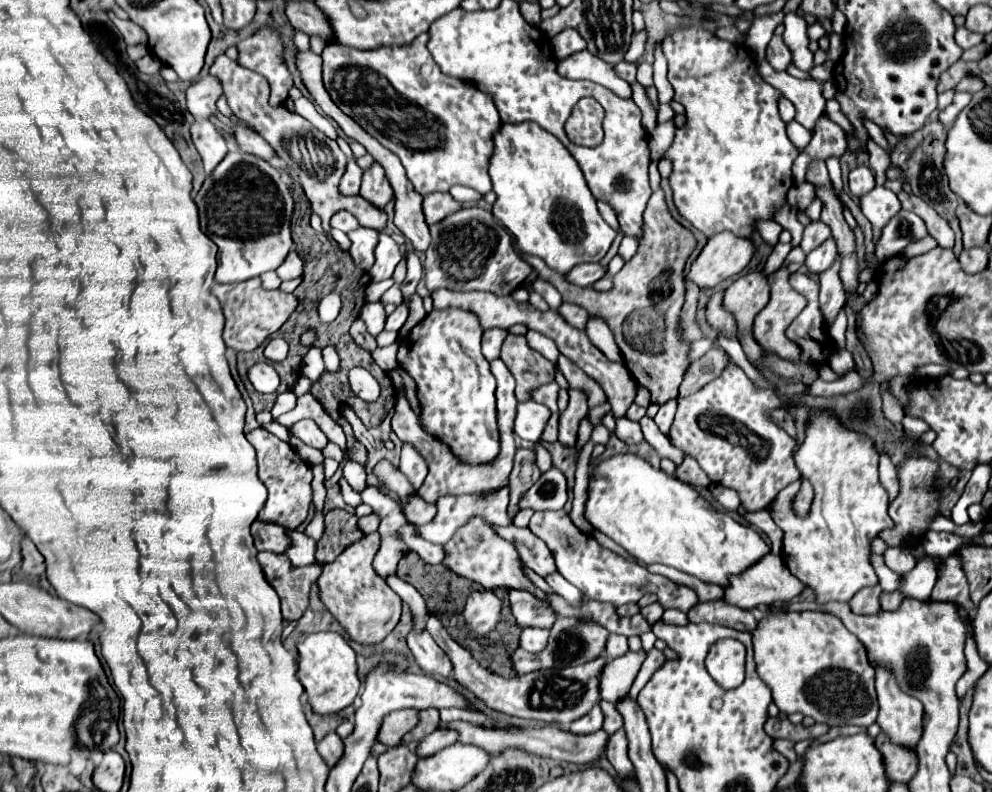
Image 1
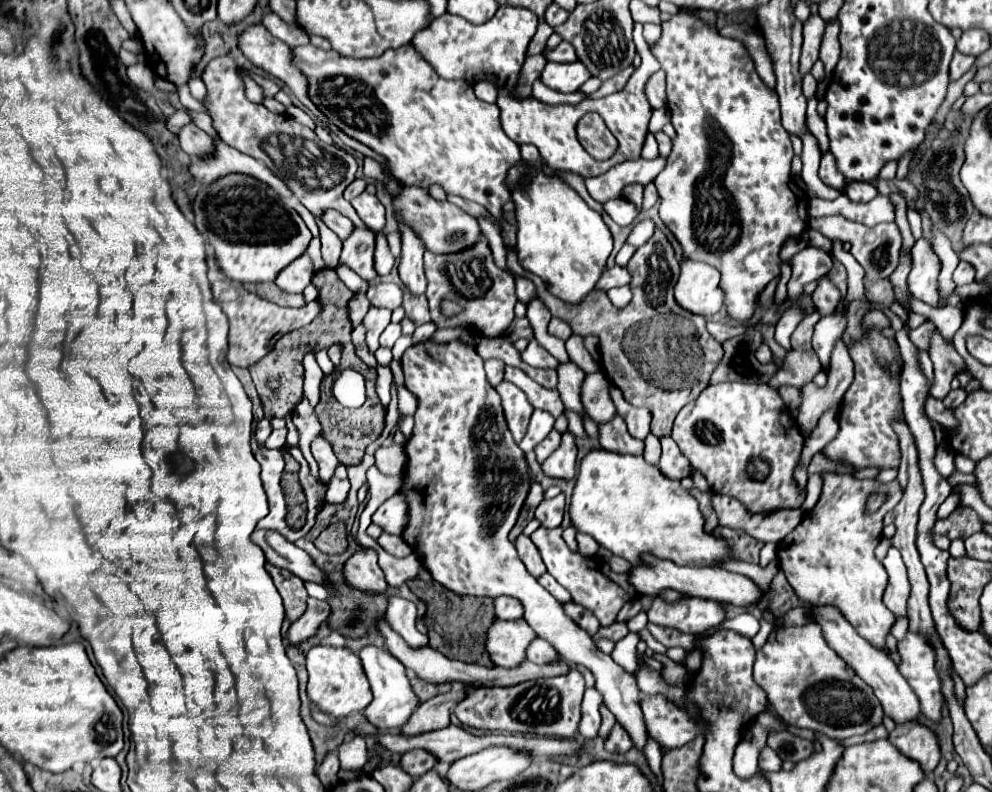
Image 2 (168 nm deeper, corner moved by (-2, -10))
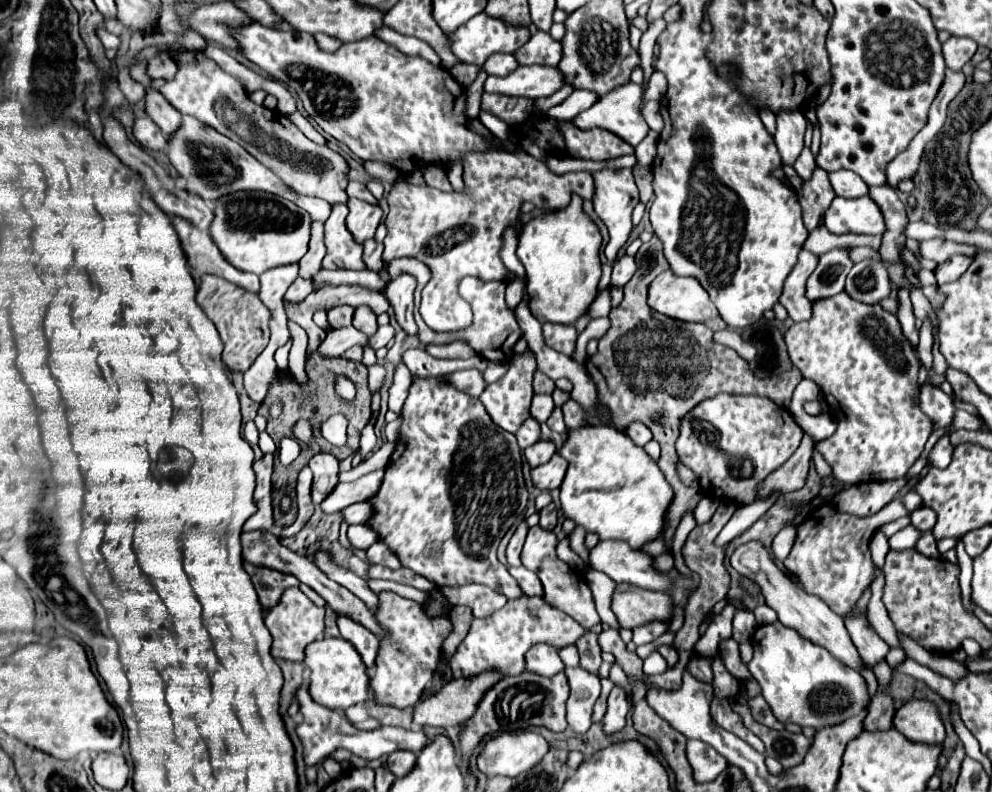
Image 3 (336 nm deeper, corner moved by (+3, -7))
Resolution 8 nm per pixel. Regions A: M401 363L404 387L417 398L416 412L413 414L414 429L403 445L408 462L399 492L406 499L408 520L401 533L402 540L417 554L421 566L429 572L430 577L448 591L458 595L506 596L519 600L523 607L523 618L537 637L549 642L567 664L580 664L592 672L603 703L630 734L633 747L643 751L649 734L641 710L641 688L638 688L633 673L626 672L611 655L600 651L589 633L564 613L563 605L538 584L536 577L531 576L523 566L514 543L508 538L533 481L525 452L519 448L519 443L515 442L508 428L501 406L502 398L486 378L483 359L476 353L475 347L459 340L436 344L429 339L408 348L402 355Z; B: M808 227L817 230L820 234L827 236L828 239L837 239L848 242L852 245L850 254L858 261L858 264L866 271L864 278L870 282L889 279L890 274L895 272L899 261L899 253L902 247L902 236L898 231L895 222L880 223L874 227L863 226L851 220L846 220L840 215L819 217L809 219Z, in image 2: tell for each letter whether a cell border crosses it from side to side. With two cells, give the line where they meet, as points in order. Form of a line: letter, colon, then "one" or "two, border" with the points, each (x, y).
A: one
B: one

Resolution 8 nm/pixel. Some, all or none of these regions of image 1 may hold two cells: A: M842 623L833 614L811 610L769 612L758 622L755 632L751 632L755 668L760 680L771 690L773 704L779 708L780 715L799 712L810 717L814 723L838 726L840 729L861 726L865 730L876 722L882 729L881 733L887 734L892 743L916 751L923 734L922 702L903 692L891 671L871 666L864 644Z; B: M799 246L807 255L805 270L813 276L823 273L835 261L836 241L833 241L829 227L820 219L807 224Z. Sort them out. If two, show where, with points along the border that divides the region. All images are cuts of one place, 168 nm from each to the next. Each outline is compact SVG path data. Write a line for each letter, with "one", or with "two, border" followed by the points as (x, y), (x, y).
A: two, border (875, 668), (874, 687), (878, 703), (876, 721)
B: two, border (830, 237), (822, 241), (807, 255)

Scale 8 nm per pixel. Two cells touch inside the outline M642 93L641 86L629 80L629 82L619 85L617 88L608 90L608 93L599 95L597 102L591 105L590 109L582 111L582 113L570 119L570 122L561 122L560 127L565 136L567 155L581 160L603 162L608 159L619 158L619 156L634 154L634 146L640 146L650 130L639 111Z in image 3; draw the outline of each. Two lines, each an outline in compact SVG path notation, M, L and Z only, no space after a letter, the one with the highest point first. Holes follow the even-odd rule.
M629 80L629 82L619 85L617 88L608 90L608 93L599 95L597 102L591 105L590 109L582 111L582 113L570 119L570 122L578 128L582 128L582 130L595 127L605 129L626 140L629 145L640 146L650 130L639 111L642 93L641 86Z
M561 122L567 155L581 160L603 162L619 156L634 154L634 146L605 129L582 130L571 122Z

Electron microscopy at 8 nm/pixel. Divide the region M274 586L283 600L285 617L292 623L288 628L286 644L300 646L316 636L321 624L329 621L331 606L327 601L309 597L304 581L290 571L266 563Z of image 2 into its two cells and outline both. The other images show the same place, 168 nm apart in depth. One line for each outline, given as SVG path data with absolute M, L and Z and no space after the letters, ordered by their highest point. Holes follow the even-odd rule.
M269 563L265 564L265 569L282 597L285 617L290 622L298 620L306 610L307 599L309 598L304 586L305 582L300 580L298 576L291 574L290 571L277 568L277 566Z
M309 597L307 607L298 620L291 622L288 628L286 644L291 646L300 646L307 642L309 638L316 636L321 624L329 621L331 616L331 606L327 601L320 601Z

